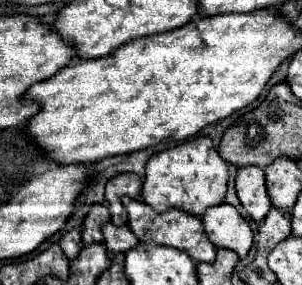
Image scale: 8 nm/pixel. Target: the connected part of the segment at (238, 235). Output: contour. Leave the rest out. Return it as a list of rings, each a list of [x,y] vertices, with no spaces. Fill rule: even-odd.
[[[220,203],[216,207],[208,207],[206,213],[202,215],[204,231],[208,239],[216,247],[226,247],[236,251],[240,257],[246,257],[254,233],[248,225],[248,221],[238,213],[238,209],[230,203]]]

